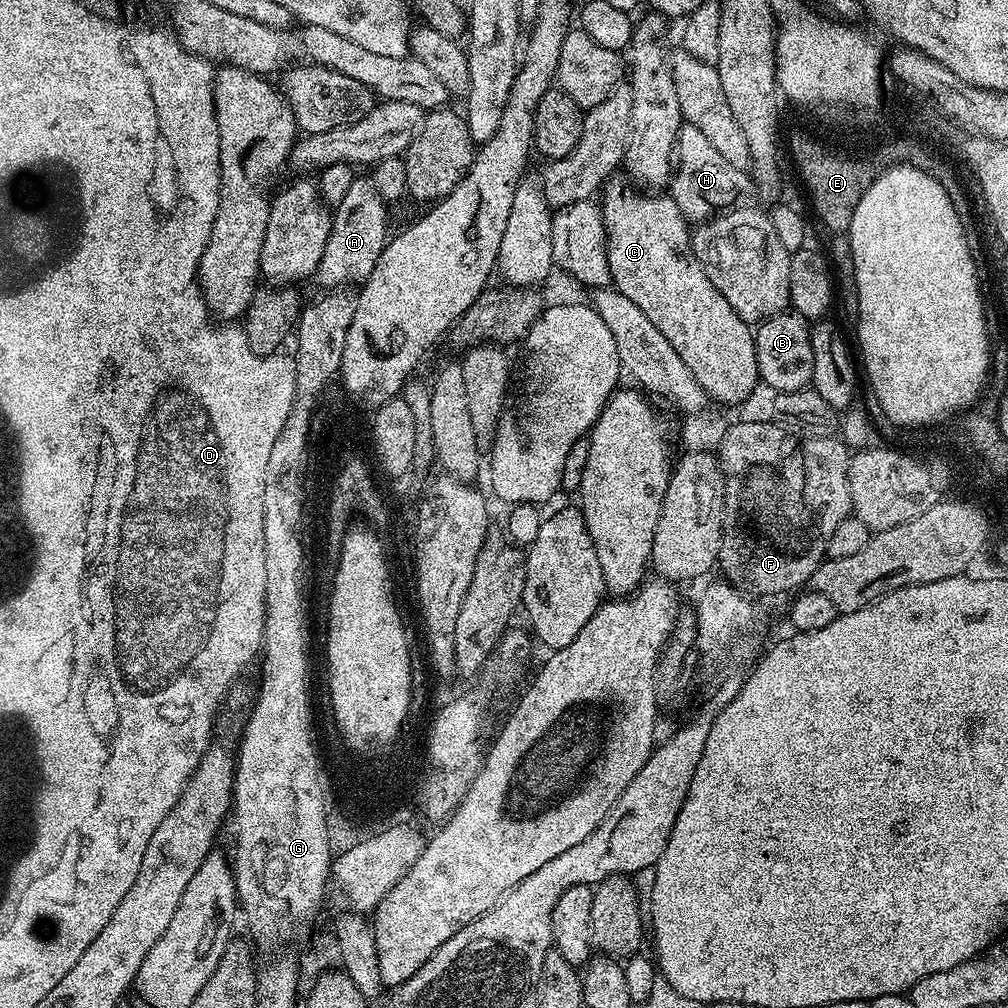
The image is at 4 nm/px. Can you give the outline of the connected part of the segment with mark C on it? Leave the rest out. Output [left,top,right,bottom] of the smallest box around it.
[602,179,761,404]

